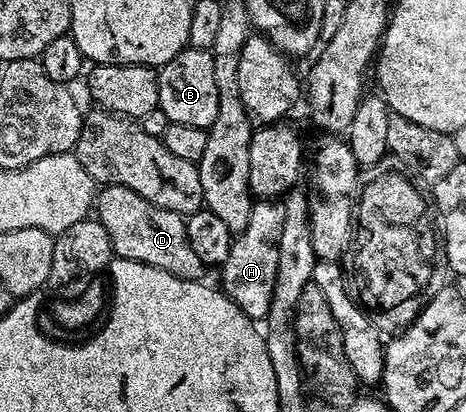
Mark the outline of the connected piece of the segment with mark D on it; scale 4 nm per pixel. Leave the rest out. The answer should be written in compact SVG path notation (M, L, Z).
M104 186L95 197L95 217L107 227L116 256L159 267L159 271L167 271L184 281L201 281L207 273L207 267L191 248L191 239L187 239L185 217L143 199L131 187Z

